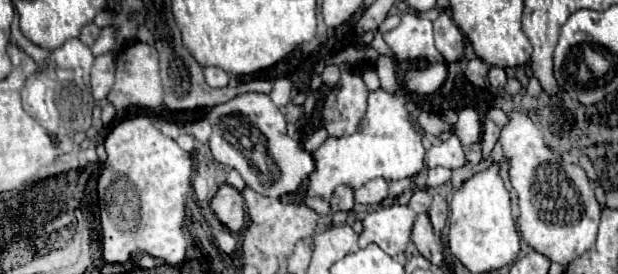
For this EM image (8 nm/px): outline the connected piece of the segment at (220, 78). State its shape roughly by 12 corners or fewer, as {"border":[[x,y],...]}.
{"border":[[205,68],[211,88],[227,86],[229,76],[221,68]]}

